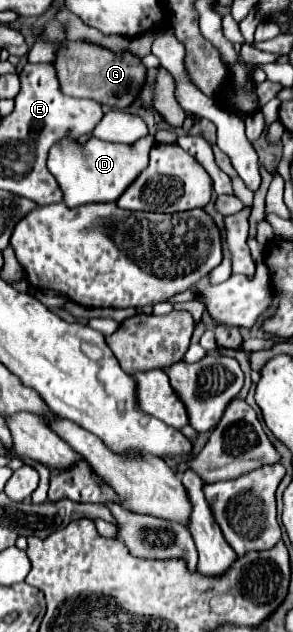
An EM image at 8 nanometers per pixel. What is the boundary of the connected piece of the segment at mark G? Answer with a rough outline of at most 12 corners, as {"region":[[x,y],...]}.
{"region":[[51,19],[57,39],[53,67],[61,91],[127,111],[147,67],[131,51],[69,41]]}

